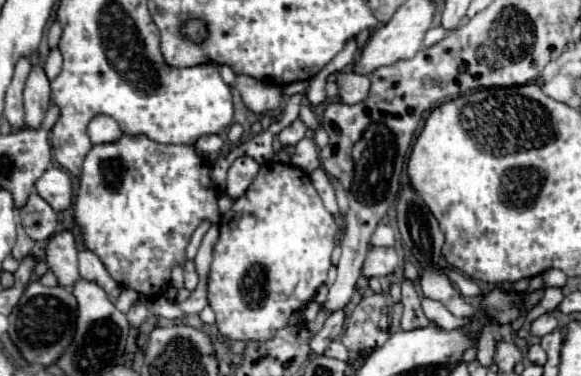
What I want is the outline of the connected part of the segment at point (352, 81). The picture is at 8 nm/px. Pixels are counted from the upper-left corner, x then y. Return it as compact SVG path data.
M338 72L336 74L338 90L340 90L340 100L346 104L356 104L368 96L370 80L368 76L354 76L348 72Z

